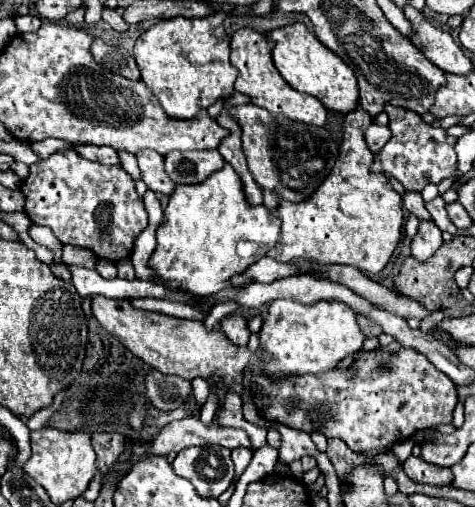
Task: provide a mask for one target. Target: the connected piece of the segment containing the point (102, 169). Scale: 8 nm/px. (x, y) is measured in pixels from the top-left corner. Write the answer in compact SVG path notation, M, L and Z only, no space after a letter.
M58 150L50 158L32 164L20 190L26 196L24 212L34 224L52 228L62 244L84 246L110 262L126 260L132 254L134 240L148 224L142 198L124 170L86 160L74 150Z

